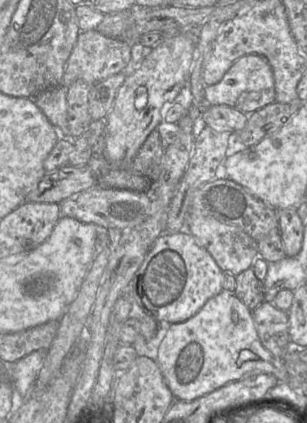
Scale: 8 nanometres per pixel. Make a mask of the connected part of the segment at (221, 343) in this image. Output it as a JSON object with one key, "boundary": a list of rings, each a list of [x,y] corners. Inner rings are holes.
{"boundary":[[[222,290],[210,298],[191,318],[171,324],[162,340],[156,360],[164,380],[175,400],[190,401],[237,381],[244,376],[273,374],[281,383],[288,383],[288,371],[282,359],[277,359],[261,343],[251,311],[235,293]]]}

